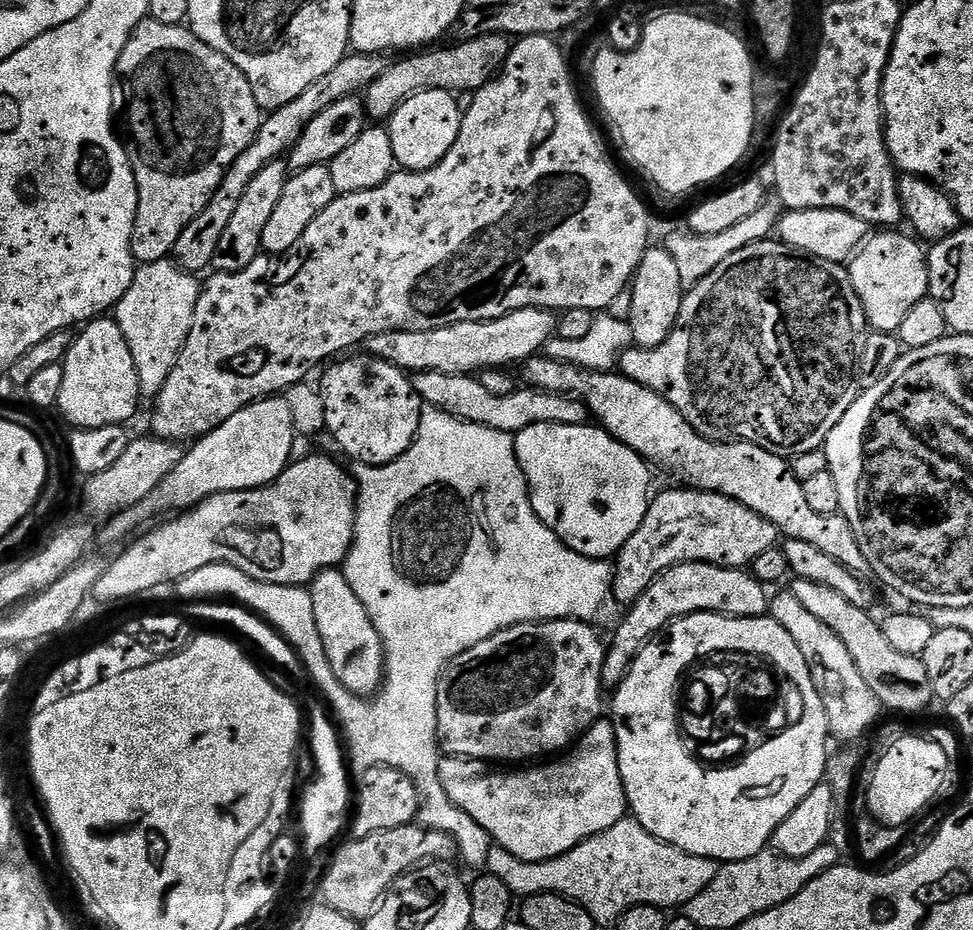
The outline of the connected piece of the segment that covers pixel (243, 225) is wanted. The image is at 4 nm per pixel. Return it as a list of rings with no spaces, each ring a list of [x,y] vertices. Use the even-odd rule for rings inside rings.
[[[283,159],[271,160],[270,163],[246,186],[246,194],[242,194],[242,202],[238,202],[238,211],[226,226],[222,234],[222,242],[218,242],[214,268],[216,272],[241,272],[254,258],[262,252],[262,233],[266,230],[266,222],[278,207],[278,198],[282,198],[284,187],[288,181],[290,169]]]

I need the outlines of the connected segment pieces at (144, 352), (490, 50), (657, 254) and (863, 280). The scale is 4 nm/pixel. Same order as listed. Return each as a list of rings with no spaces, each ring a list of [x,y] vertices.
[[[171,259],[142,264],[136,269],[130,290],[115,306],[114,319],[126,338],[126,346],[130,346],[134,370],[138,370],[141,397],[159,396],[166,378],[170,378],[170,370],[178,362],[182,346],[186,346],[202,287],[201,281],[196,280],[199,279],[193,273],[185,272]]]
[[[479,36],[455,43],[449,48],[432,46],[427,50],[416,50],[400,58],[405,60],[397,59],[390,70],[378,78],[378,82],[366,89],[366,111],[369,117],[376,122],[387,121],[394,110],[398,110],[401,102],[426,90],[446,90],[453,94],[462,91],[475,93],[490,83],[493,76],[504,67],[513,46],[513,41],[506,36]]]
[[[652,246],[644,253],[630,287],[633,305],[628,324],[632,327],[632,339],[639,347],[657,348],[676,326],[676,319],[686,295],[686,287],[679,276],[678,265],[664,246]]]
[[[880,230],[877,233],[877,236],[876,233],[869,235],[847,269],[850,282],[862,302],[869,329],[896,334],[906,314],[928,296],[928,258],[921,241],[911,235],[903,236],[900,230]]]

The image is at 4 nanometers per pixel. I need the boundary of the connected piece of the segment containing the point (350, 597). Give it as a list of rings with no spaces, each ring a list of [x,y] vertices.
[[[329,570],[320,572],[310,585],[312,601],[314,602],[314,622],[318,622],[318,634],[322,638],[322,646],[326,646],[326,658],[334,670],[334,674],[356,696],[371,697],[380,691],[384,683],[384,640],[378,634],[370,614],[366,614],[366,606],[354,594],[354,590],[348,584],[348,577],[343,571]]]

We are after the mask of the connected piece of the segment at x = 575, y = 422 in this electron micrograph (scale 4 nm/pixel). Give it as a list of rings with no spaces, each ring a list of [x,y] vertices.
[[[418,372],[411,377],[412,385],[421,401],[427,407],[437,408],[459,420],[465,420],[478,426],[486,426],[490,430],[502,430],[513,434],[526,430],[526,426],[539,424],[561,424],[562,426],[578,426],[590,420],[588,408],[584,401],[574,396],[543,392],[527,386],[517,387],[514,394],[506,394],[498,398],[482,386],[475,375],[438,374],[437,372]]]

